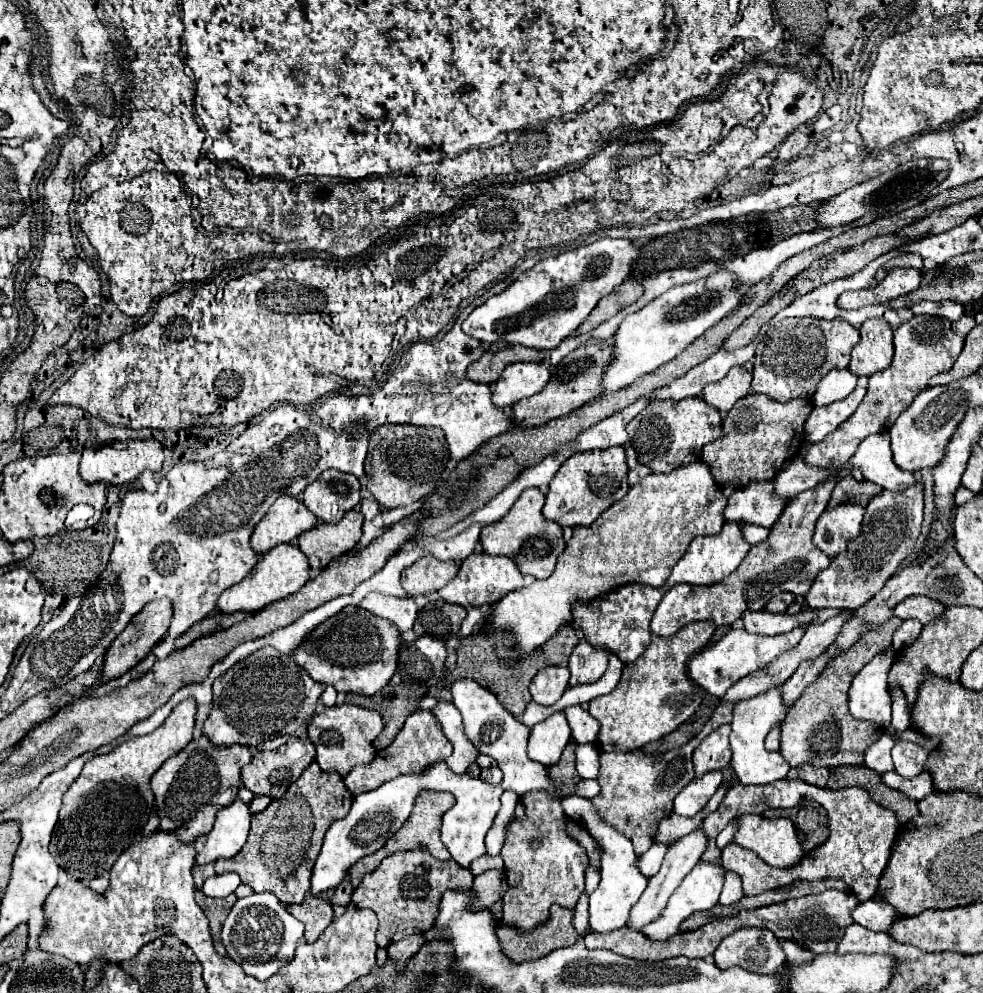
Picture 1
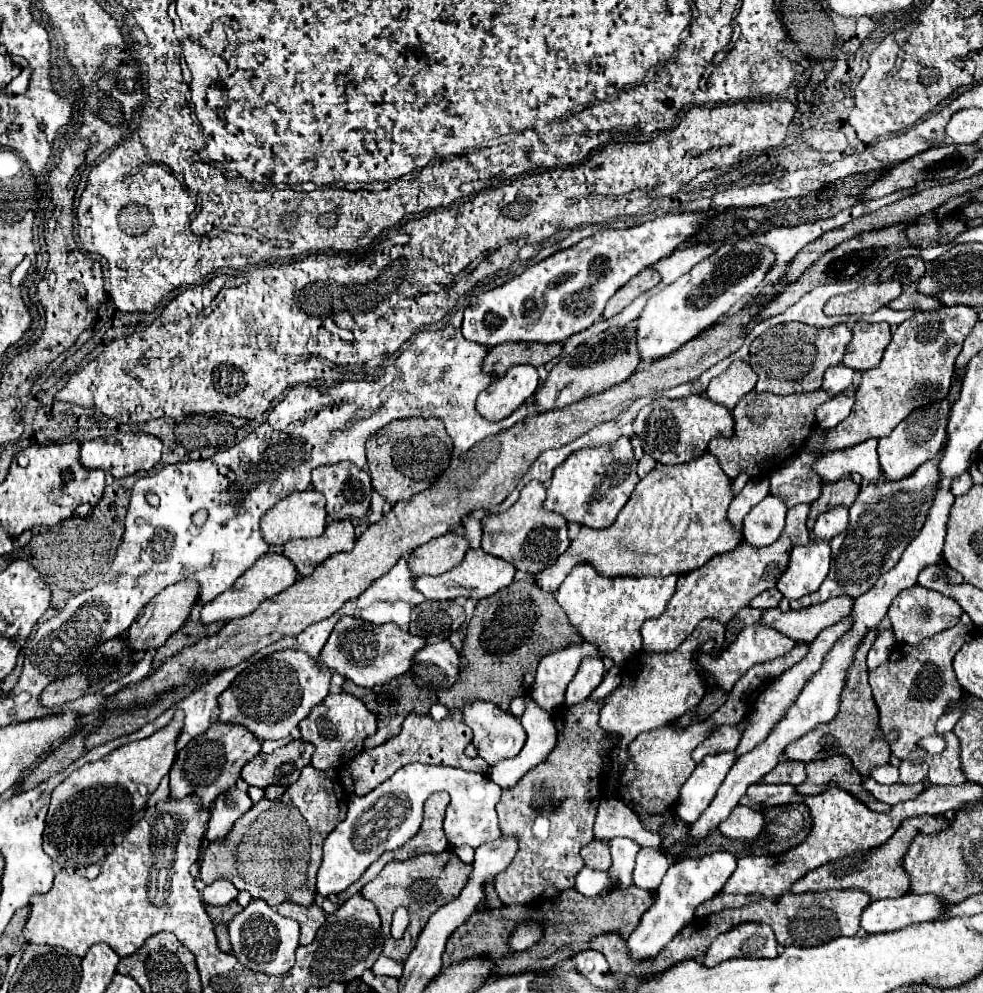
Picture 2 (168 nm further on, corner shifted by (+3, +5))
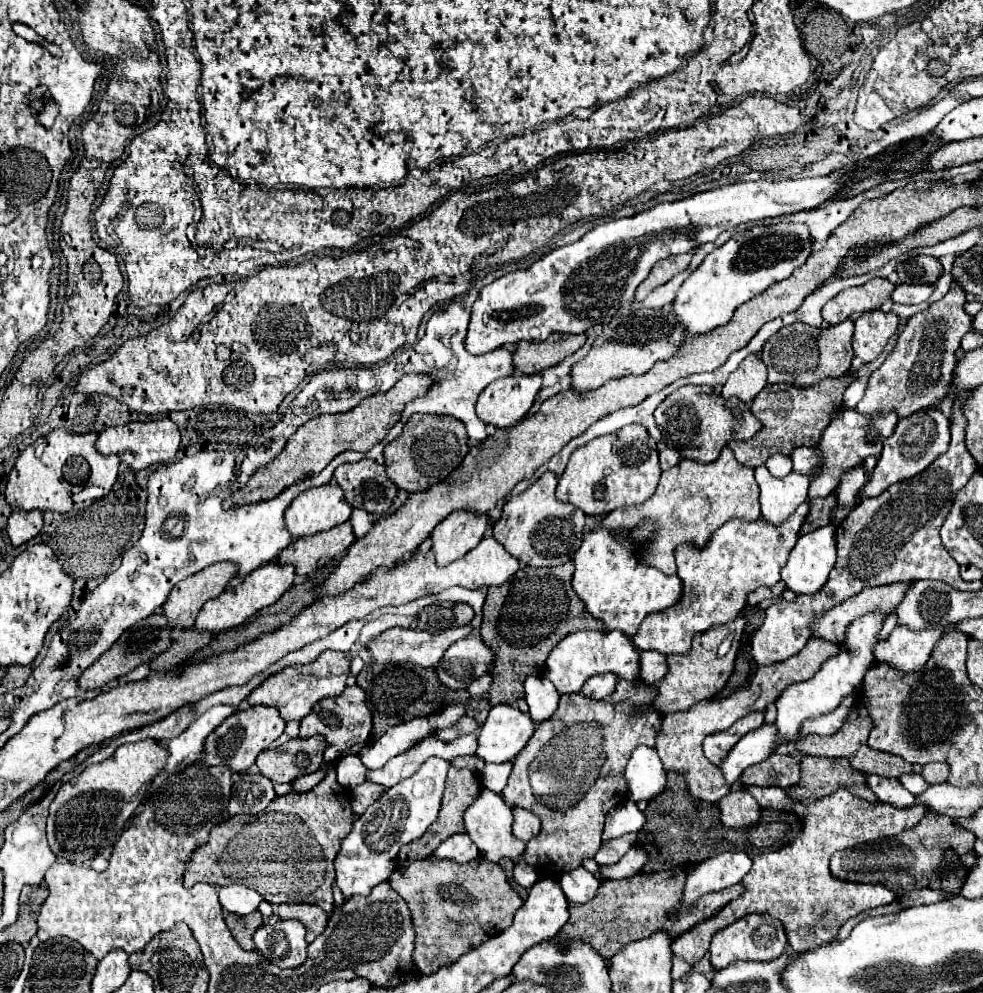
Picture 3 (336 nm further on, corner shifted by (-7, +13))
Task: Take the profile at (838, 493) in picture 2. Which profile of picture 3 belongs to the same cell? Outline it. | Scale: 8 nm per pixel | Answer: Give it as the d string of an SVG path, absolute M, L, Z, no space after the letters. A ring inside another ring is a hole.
M831 493L827 497L823 497L823 499L811 499L809 503L811 503L811 511L809 511L809 515L807 515L807 519L805 519L803 527L801 527L801 533L815 531L815 529L829 523L831 511L833 511L833 507L837 503L837 495Z

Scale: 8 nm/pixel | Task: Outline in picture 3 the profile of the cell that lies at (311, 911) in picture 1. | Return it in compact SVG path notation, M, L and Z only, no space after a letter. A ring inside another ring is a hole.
M281 903L277 909L279 919L299 919L307 929L307 941L311 943L327 925L327 913L319 905L307 903Z

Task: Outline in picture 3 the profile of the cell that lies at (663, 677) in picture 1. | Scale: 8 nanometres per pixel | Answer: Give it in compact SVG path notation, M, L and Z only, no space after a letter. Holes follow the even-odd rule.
M735 619L733 623L713 625L707 631L695 635L693 647L689 653L667 655L667 667L669 667L667 675L663 679L659 679L655 685L651 685L657 689L655 699L645 707L633 707L633 711L635 713L657 711L661 715L667 715L667 713L675 713L675 711L685 711L685 709L693 707L695 703L711 699L715 693L719 693L733 673L733 661L739 651L743 627L745 627L743 619Z

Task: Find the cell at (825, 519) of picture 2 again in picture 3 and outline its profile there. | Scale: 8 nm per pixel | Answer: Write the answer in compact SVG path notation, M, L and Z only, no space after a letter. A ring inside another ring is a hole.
M853 467L851 471L847 471L837 487L837 505L851 507L857 501L861 489L867 485L867 481L869 473L863 467Z

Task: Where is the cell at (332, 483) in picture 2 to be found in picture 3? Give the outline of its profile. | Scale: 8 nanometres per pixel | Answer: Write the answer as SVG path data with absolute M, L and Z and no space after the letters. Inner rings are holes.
M363 459L339 465L333 477L343 489L345 501L351 507L369 513L385 513L397 495L397 487L385 475L385 465L379 465L377 461Z

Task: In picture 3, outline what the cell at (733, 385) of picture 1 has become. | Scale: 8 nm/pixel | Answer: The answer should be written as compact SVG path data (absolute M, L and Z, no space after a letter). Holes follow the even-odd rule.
M747 355L723 385L723 397L737 397L743 403L751 403L765 385L767 385L765 363L757 355Z

